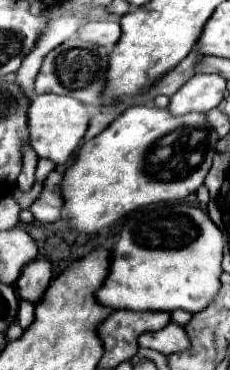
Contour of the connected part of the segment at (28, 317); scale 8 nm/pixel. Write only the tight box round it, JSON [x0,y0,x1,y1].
[18,299,34,329]

